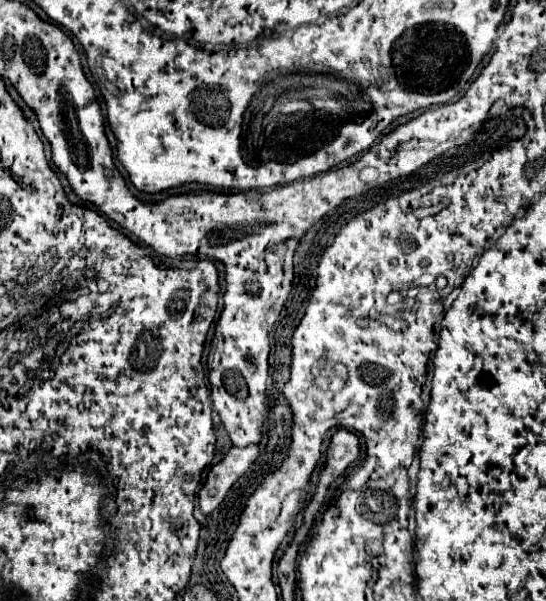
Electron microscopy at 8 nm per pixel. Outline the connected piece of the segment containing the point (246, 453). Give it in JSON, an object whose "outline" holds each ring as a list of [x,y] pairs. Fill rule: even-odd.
{"outline":[[[249,444],[245,448],[229,448],[229,452],[223,456],[221,462],[213,464],[207,472],[207,480],[201,486],[197,498],[199,508],[203,514],[211,514],[225,498],[229,486],[245,474],[245,470],[257,460],[259,448],[255,444]]]}

